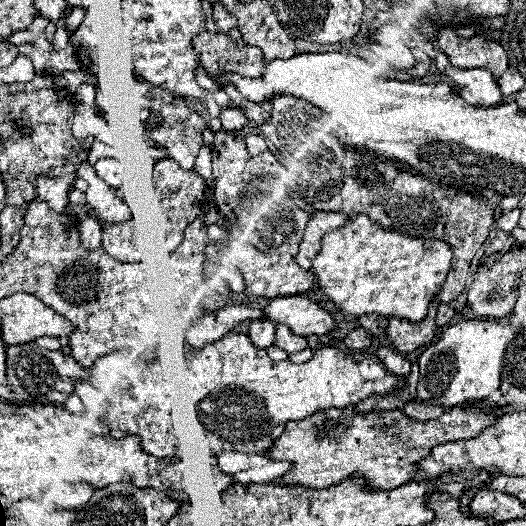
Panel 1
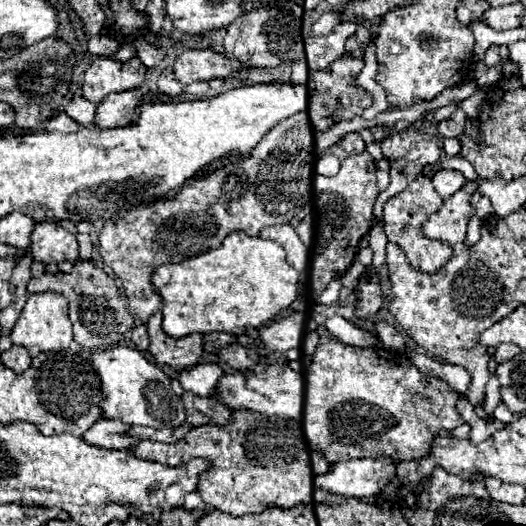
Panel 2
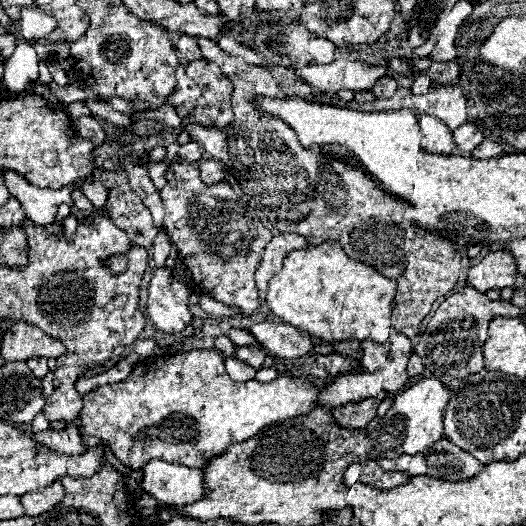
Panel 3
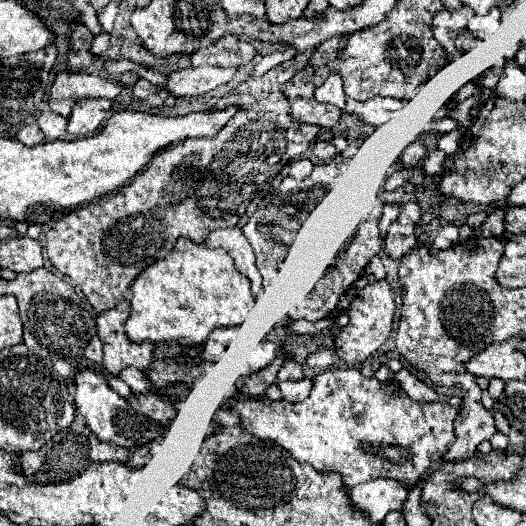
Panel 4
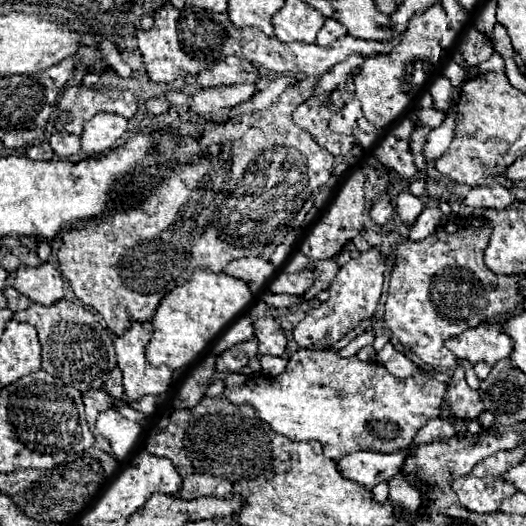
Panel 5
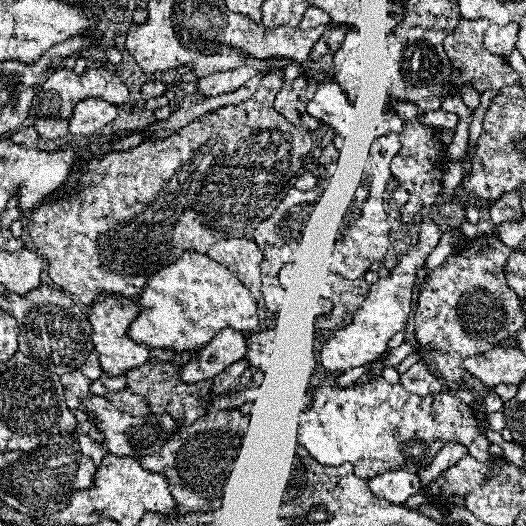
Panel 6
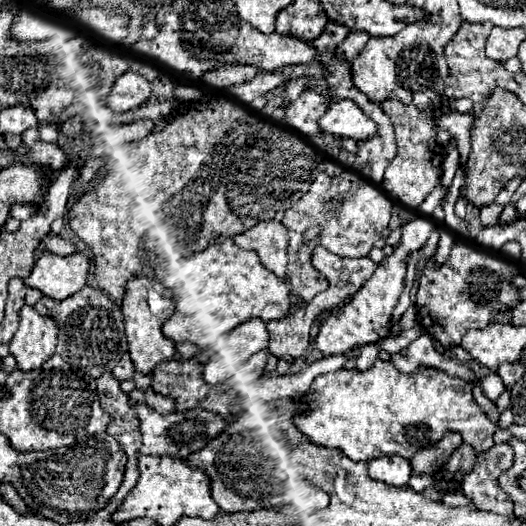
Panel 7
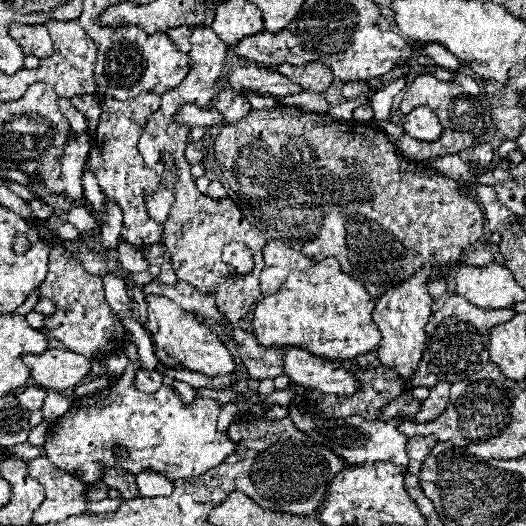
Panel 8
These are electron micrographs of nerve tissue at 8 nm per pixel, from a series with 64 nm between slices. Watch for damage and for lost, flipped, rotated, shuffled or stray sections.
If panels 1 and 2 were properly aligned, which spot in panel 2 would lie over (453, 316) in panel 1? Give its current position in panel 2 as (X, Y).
(135, 336)

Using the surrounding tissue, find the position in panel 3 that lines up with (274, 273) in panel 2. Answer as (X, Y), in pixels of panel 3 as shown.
(293, 281)

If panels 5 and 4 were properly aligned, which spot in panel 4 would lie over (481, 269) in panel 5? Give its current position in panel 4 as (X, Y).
(490, 288)

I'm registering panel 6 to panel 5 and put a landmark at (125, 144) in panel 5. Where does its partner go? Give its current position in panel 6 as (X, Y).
(110, 128)

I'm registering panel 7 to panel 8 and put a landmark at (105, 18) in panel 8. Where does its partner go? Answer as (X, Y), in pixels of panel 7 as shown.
(435, 21)

